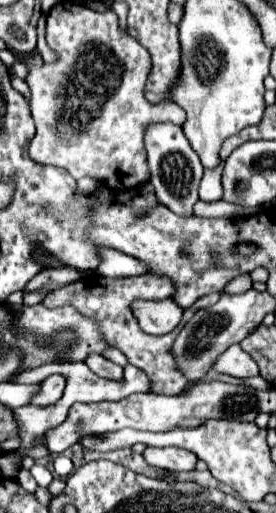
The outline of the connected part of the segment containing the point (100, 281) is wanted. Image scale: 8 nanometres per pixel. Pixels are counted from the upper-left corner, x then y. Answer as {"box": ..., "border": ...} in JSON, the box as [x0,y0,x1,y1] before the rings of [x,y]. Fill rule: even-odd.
{"box":[45,274,189,394],"border":[[[91,274],[87,278],[81,278],[65,288],[59,288],[51,294],[45,296],[45,306],[47,308],[57,308],[57,306],[73,306],[77,312],[81,312],[87,318],[97,320],[99,324],[99,332],[103,334],[103,340],[107,344],[111,344],[113,348],[121,350],[127,358],[129,364],[137,366],[139,370],[143,370],[145,374],[149,374],[149,382],[151,382],[151,392],[155,394],[179,394],[189,386],[189,380],[185,376],[181,376],[181,372],[177,372],[179,376],[169,378],[167,370],[175,368],[173,356],[171,356],[171,346],[179,334],[177,326],[173,332],[165,334],[165,336],[151,336],[145,334],[139,326],[137,320],[133,318],[129,304],[133,300],[164,300],[173,294],[173,286],[169,284],[167,278],[161,276],[153,276],[153,274],[143,274],[143,276],[131,276],[131,278],[105,278],[101,274]]]}

